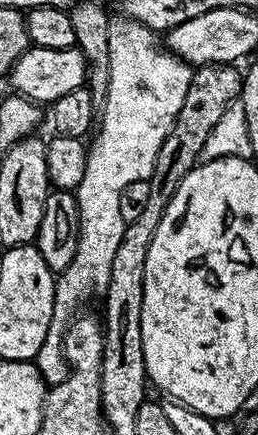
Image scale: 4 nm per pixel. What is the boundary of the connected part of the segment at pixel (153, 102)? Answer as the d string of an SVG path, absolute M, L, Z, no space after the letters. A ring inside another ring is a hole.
M130 18L112 19L109 26L109 90L101 105L95 141L90 141L87 149L85 178L81 178L73 192L79 207L77 254L73 254L73 262L69 262L65 271L58 273L49 334L34 359L49 386L65 382L69 371L63 353L65 330L80 315L79 307L95 295L96 299L109 286L109 270L125 227L120 213L121 192L125 186L151 179L157 150L161 150L161 142L165 142L177 110L185 102L185 90L189 90L192 69L160 45L159 49L155 39L152 29Z

